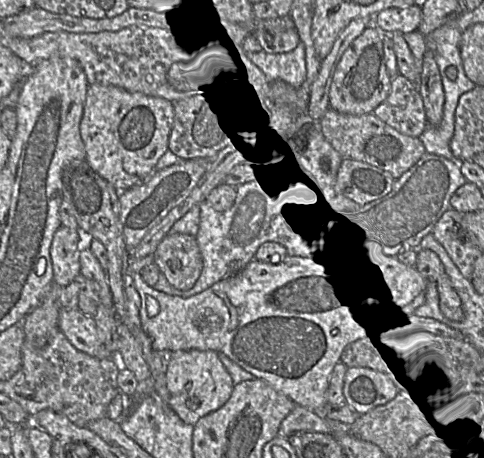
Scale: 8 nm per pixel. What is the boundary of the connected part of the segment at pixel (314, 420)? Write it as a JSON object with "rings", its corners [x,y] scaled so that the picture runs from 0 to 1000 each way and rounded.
{"rings":[[[610,886],[605,895],[583,919],[574,950],[593,959],[612,943],[657,943],[684,948],[680,919],[688,915],[667,915],[651,900],[624,886]]]}

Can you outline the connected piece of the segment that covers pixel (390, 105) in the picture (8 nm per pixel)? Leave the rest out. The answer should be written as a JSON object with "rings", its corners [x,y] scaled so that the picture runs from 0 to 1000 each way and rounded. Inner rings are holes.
{"rings":[[[826,162],[810,170],[802,210],[769,247],[839,297],[866,299],[884,275],[862,183]]]}

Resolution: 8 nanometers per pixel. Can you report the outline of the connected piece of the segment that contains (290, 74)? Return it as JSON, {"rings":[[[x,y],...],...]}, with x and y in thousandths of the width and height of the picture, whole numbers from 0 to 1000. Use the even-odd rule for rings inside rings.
{"rings":[[[626,92],[595,114],[558,120],[496,114],[479,124],[527,179],[591,179],[616,194],[632,170]]]}

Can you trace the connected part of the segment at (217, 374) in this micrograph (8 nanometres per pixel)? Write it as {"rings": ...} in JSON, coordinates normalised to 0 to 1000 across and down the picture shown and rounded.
{"rings":[[[403,762],[351,773],[341,836],[345,884],[378,921],[395,928],[459,889],[473,873],[486,843],[448,769]]]}

